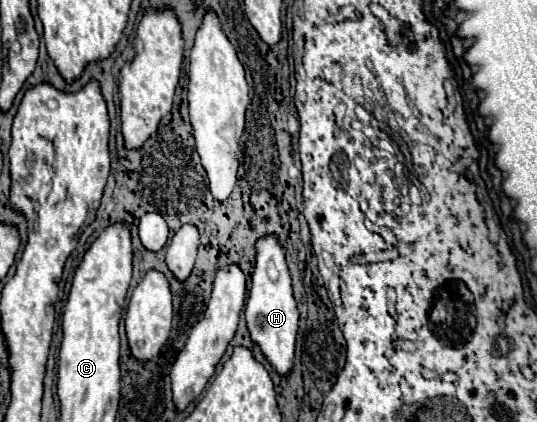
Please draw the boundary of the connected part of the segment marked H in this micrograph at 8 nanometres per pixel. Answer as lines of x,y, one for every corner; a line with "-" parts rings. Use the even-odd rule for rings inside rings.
263,235
255,241
255,271
253,271
253,285
247,299
245,319
251,333
251,339
261,347
265,357
271,361
277,373
287,375
293,365
293,351
295,351
295,337
299,329
299,311
291,291
291,275
285,261
285,249
279,243
277,235

